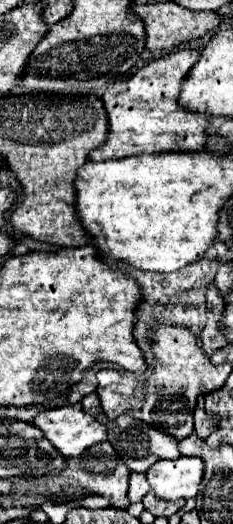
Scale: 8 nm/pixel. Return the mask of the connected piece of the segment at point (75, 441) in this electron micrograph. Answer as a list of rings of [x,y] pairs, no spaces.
[[[76,404],[38,412],[32,418],[32,424],[40,428],[50,444],[54,444],[64,456],[80,456],[86,448],[108,438],[104,424],[96,422],[94,416],[86,414]]]

